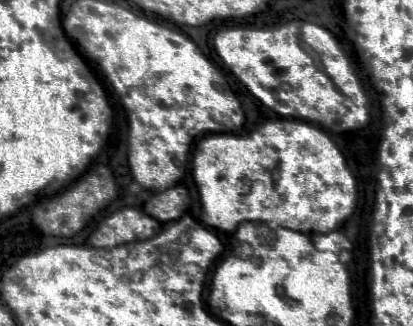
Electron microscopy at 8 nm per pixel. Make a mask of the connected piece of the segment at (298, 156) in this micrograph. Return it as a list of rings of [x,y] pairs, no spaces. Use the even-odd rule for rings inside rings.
[[[268,119],[246,135],[212,133],[198,141],[192,157],[192,175],[198,185],[203,221],[226,233],[234,233],[244,221],[266,223],[272,229],[286,227],[300,233],[330,233],[338,229],[356,207],[356,181],[340,149],[320,127],[298,119]]]

